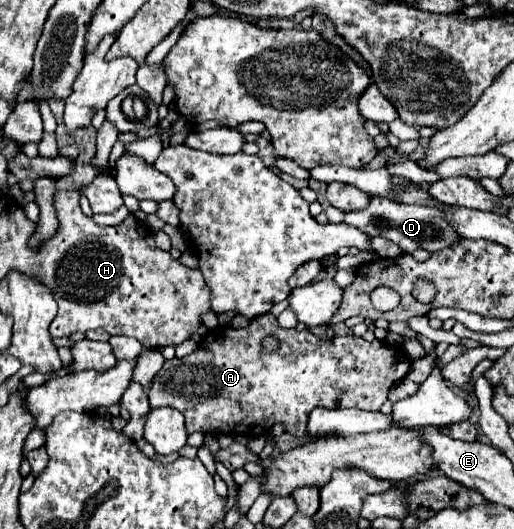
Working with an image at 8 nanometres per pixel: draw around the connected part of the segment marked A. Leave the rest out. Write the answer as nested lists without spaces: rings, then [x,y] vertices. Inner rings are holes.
[[[271,313],[259,315],[249,321],[245,329],[221,327],[221,331],[209,331],[207,339],[215,339],[209,345],[201,345],[191,355],[183,359],[169,359],[163,363],[161,371],[149,385],[149,403],[151,407],[173,407],[185,415],[187,433],[229,433],[229,435],[243,435],[247,439],[263,437],[275,423],[283,423],[285,431],[295,437],[305,437],[307,419],[313,407],[359,407],[365,411],[379,411],[381,405],[387,401],[389,389],[401,381],[409,369],[411,361],[403,353],[401,347],[389,347],[383,341],[365,341],[355,335],[333,337],[333,339],[319,339],[309,329],[283,329],[279,327],[277,319]],[[265,335],[275,335],[281,341],[277,353],[265,355],[261,353],[259,341]]]

